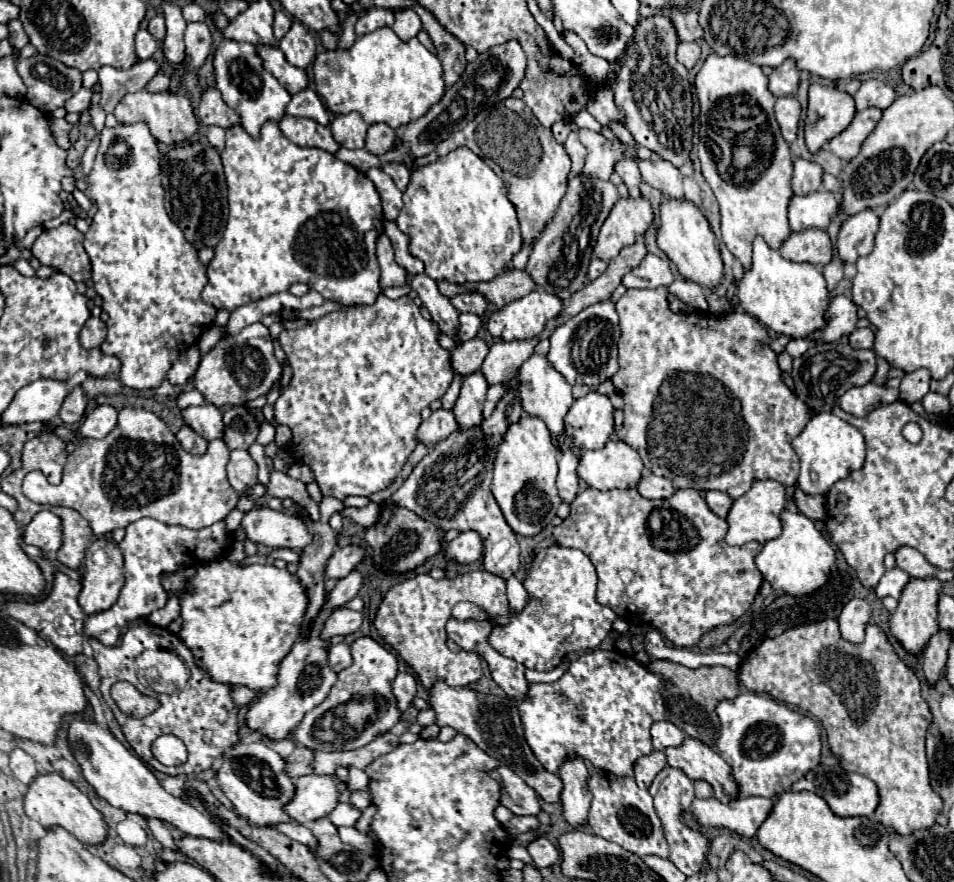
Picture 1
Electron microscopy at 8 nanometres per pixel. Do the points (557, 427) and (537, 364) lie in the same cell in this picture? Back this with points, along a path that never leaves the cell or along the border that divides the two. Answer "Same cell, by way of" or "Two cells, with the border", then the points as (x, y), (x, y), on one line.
Same cell, by way of (546, 408)

